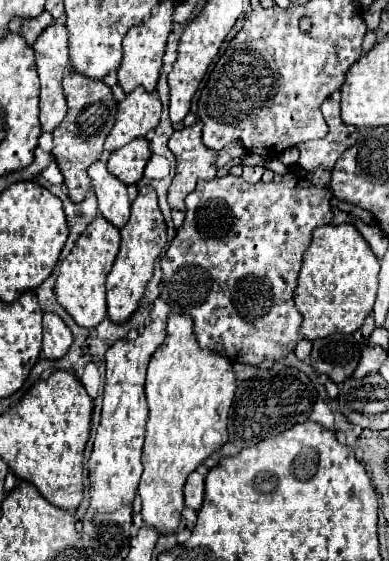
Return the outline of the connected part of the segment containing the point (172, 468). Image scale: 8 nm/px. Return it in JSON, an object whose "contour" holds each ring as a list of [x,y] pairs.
{"contour":[[[169,314],[167,336],[149,360],[145,384],[149,418],[141,456],[143,476],[139,484],[145,526],[159,528],[161,534],[177,530],[187,476],[227,442],[227,414],[235,398],[235,388],[237,378],[231,360],[197,344],[191,316]]]}

